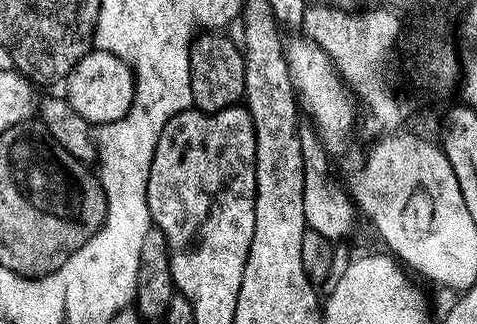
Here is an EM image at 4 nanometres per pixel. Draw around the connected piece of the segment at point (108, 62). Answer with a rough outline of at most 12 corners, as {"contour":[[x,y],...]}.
{"contour":[[112,53],[85,54],[65,98],[92,126],[121,119],[135,74]]}

